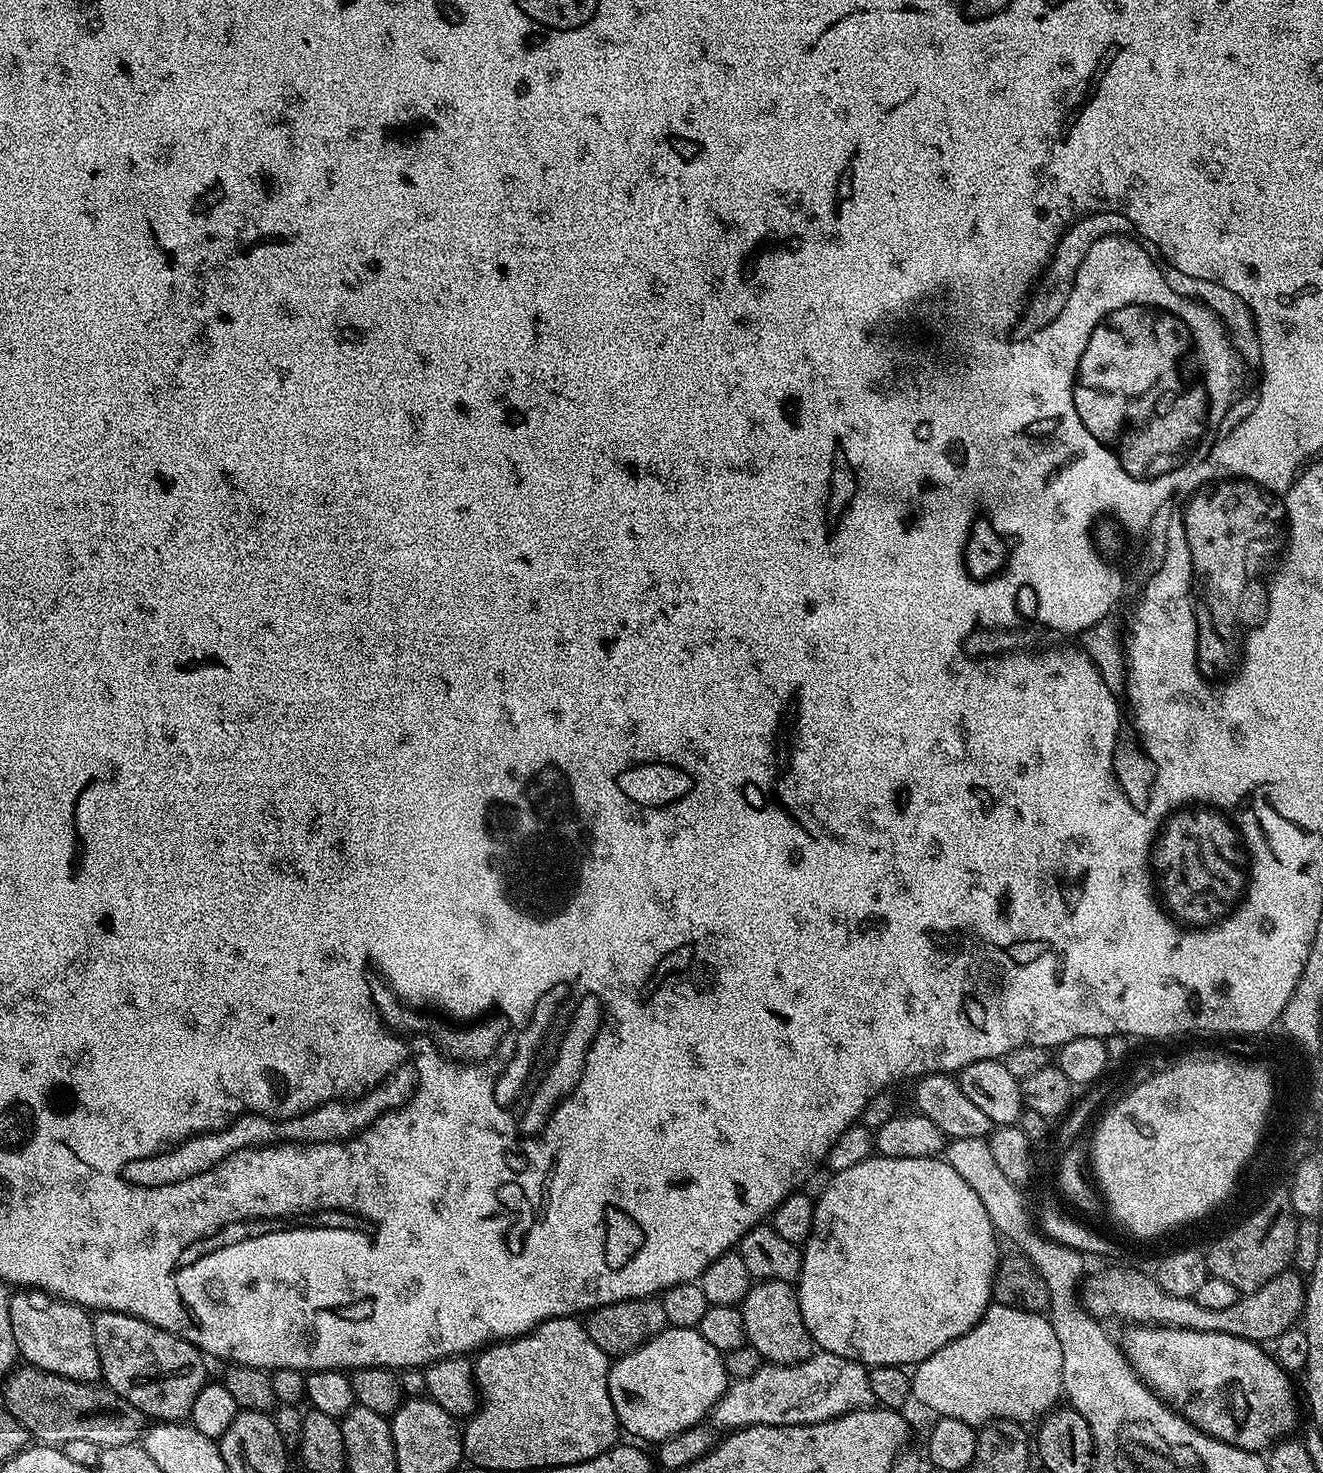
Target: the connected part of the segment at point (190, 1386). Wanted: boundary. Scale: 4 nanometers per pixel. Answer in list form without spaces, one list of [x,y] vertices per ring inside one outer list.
[[[96,1312],[92,1316],[94,1342],[103,1383],[152,1422],[179,1424],[194,1410],[194,1398],[209,1383],[206,1357],[199,1348],[137,1316]]]

